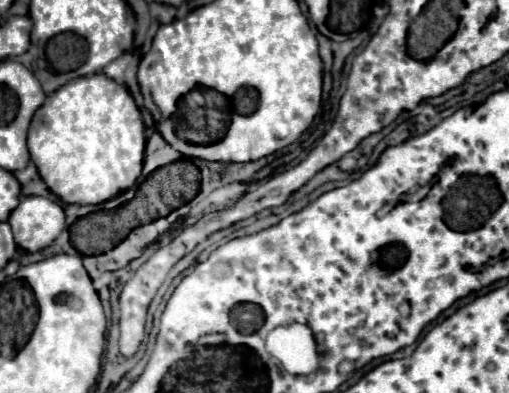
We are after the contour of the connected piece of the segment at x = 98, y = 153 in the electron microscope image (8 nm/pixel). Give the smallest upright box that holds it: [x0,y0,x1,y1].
[27,74,145,204]

